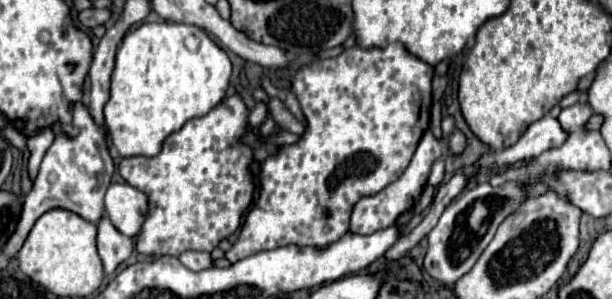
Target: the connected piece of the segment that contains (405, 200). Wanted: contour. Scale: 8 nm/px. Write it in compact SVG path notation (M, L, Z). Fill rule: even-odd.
M427 130L417 146L417 152L411 160L411 164L407 166L407 170L401 174L401 178L393 184L389 184L387 188L383 188L381 192L373 194L373 196L363 196L355 206L353 206L353 212L351 212L351 226L349 230L353 234L373 234L377 230L385 230L389 226L395 224L395 220L399 218L399 214L403 214L405 210L409 210L417 198L421 196L421 190L423 186L427 184L427 176L431 172L431 164L443 154L443 146L449 146L453 152L461 152L465 148L465 136L461 132L453 132L451 136L443 138L443 140L435 140L431 130Z

